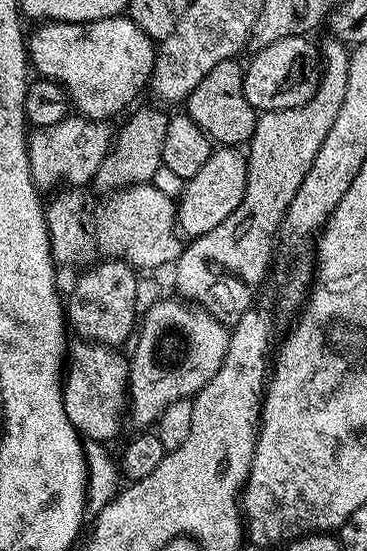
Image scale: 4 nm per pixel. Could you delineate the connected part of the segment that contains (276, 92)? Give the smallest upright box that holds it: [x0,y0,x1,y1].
[244,36,318,113]

